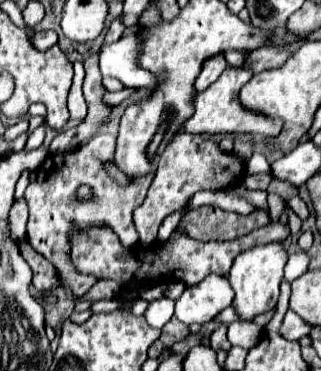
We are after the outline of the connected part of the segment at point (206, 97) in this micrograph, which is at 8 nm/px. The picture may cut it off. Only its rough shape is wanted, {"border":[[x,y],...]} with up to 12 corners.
{"border":[[227,68],[195,94],[175,134],[279,134],[279,120],[239,106],[253,74]]}

